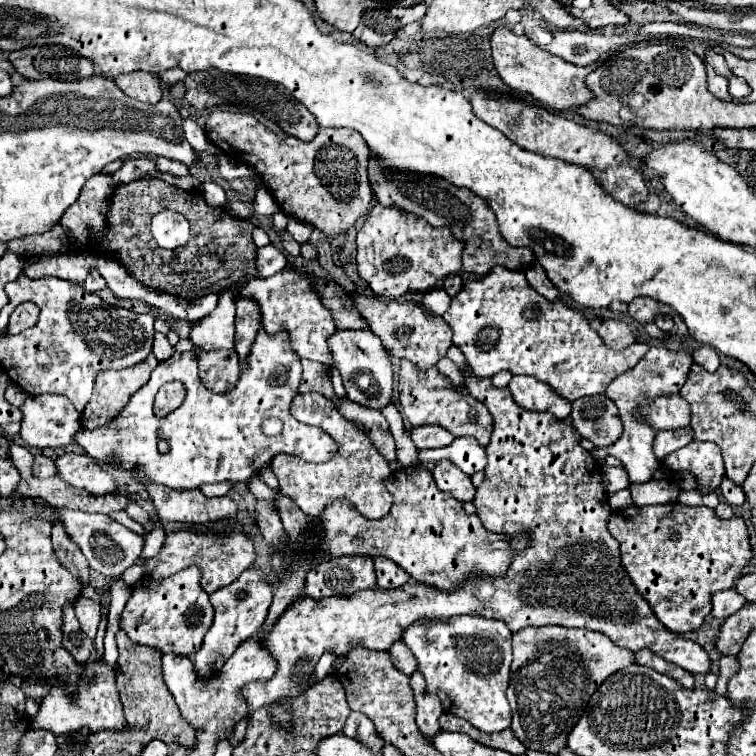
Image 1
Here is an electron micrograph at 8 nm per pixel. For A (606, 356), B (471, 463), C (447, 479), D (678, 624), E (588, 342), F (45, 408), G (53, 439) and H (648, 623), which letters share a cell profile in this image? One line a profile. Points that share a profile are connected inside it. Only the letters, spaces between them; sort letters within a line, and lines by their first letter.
A E
B
C
D
F G
H

